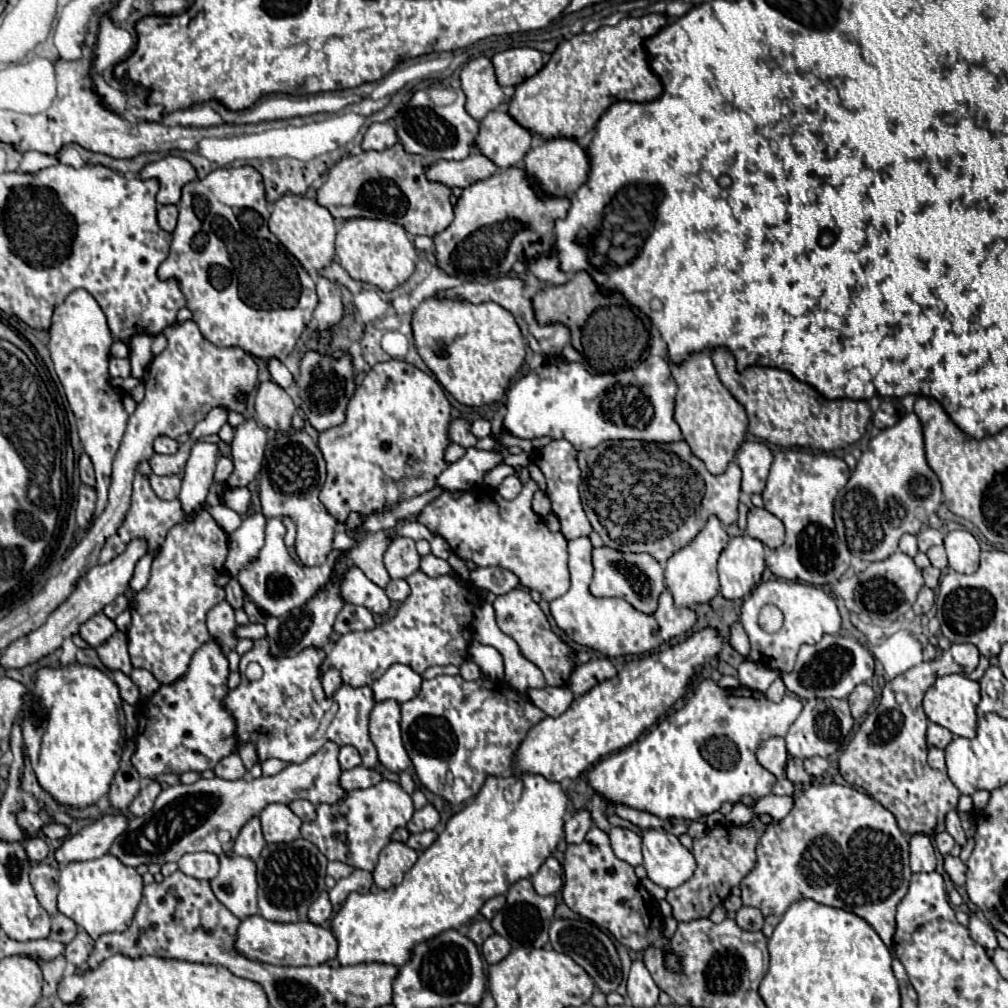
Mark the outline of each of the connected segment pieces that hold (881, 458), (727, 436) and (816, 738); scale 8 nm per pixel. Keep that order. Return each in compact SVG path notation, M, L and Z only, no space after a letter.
M906 413L896 425L882 429L876 437L870 439L868 449L862 453L856 471L850 475L846 487L844 487L844 499L842 499L842 515L846 525L846 541L848 549L854 557L862 561L884 561L892 553L898 551L898 539L904 533L916 535L924 523L928 523L928 517L936 513L936 509L942 503L942 489L940 481L934 475L934 471L928 467L924 457L924 439L922 439L922 425L916 413Z
M692 353L682 365L670 363L670 371L678 385L674 419L682 429L684 441L690 445L694 455L704 461L712 475L724 473L726 465L736 457L736 451L746 437L748 417L744 407L720 383L708 353Z
M810 699L804 703L800 717L792 723L788 735L784 737L786 749L792 757L798 757L798 759L808 759L816 755L826 759L840 749L852 725L854 725L854 719L850 715L846 699Z

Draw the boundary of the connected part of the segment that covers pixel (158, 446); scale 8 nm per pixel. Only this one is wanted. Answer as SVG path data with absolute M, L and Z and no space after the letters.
M160 435L160 437L156 437L156 441L154 441L154 451L156 451L156 453L168 453L168 455L172 455L172 453L178 451L178 443L176 443L176 439L172 439L172 437Z

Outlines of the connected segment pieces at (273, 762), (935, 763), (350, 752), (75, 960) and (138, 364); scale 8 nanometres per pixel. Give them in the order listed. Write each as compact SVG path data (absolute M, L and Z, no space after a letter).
M268 759L261 764L263 776L272 776L282 771L287 766L287 763L278 759Z
M930 747L930 751L928 751L928 765L934 767L934 769L940 769L940 771L946 771L944 751L936 749L936 747Z
M344 745L344 747L340 749L338 761L340 761L340 767L342 767L342 769L352 769L352 767L358 767L358 765L362 763L358 751L354 751L354 747L350 747L350 745Z
M78 931L78 935L72 939L72 943L66 945L64 957L68 963L82 967L90 955L90 951L94 949L94 939L90 939L90 935L86 935L86 931Z
M134 335L134 339L130 339L130 361L134 377L142 377L148 371L152 363L150 345L152 345L150 335Z

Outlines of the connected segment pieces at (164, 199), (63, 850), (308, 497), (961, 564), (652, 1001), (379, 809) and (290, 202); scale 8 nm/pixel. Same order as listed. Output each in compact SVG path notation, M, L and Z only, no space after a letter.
M168 155L165 158L152 162L140 171L142 179L158 179L160 191L156 195L156 203L178 205L182 187L196 179L194 167L181 157Z
M122 813L104 815L92 825L84 827L80 833L66 837L64 843L54 851L54 861L58 865L68 865L72 861L98 859L108 853L110 843L114 843L114 839L122 835L126 827L128 821Z
M304 431L290 433L268 433L268 447L264 457L264 467L260 471L260 501L264 515L288 515L296 523L294 551L304 567L322 565L326 555L332 551L332 537L336 521L330 517L326 507L318 499L318 491L326 479L326 463L318 445Z
M964 529L950 531L944 539L944 547L948 553L948 567L958 573L974 573L978 569L980 545L978 541Z
M642 961L632 963L626 989L628 989L628 999L634 1007L654 1007L658 1003L660 989L656 987L654 979L650 979L646 967L642 967Z
M380 781L368 789L348 791L334 805L318 805L316 819L302 825L302 837L312 841L328 861L342 861L354 869L372 871L378 863L382 847L390 843L396 827L406 827L414 813L412 797L394 781Z
M284 195L278 199L278 203L272 205L272 217L268 221L270 231L280 239L280 243L300 261L300 265L306 271L320 271L328 267L336 253L334 253L334 237L336 237L336 225L334 217L326 207L320 207L312 199L298 197L298 195Z

